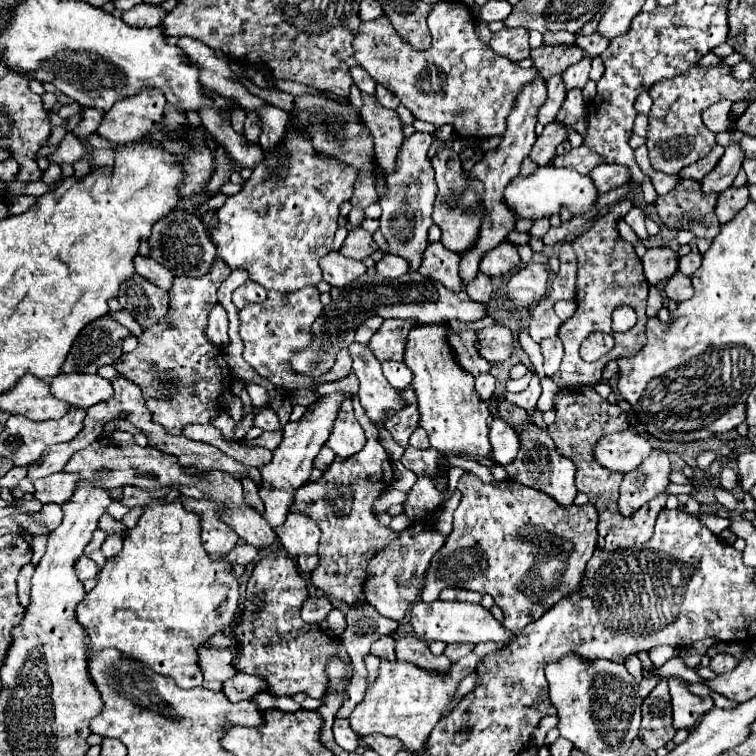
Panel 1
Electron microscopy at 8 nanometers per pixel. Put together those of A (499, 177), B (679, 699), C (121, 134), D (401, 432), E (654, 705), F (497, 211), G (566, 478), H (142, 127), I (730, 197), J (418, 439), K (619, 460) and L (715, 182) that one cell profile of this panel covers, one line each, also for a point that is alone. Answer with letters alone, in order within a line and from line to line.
A F
B
C H
D
E
G
I
J
K
L

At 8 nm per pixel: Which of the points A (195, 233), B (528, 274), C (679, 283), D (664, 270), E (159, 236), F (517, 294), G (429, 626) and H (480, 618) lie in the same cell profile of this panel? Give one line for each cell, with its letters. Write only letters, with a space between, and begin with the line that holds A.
A E
B F
C
D
G H

